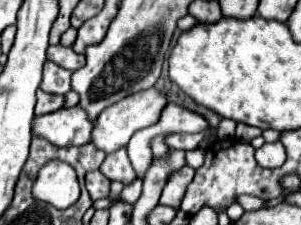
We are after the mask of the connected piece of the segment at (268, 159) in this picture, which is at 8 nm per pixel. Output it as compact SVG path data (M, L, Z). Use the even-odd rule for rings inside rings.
M275 141L275 143L265 143L263 147L257 149L255 153L257 157L257 163L261 167L269 167L269 169L275 169L275 167L281 167L285 163L285 147L283 143Z

